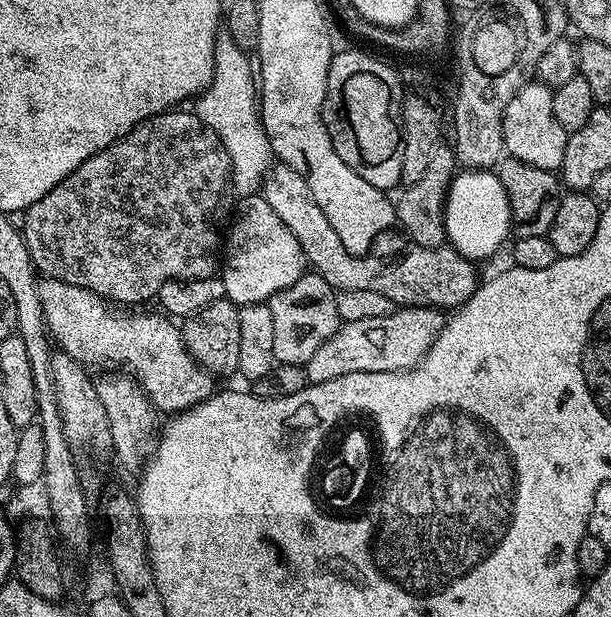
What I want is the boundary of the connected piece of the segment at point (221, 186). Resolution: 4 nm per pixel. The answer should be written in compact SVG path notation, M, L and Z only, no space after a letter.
M168 111L160 113L158 117L150 117L148 121L142 121L120 141L115 141L109 147L97 151L97 155L85 159L85 163L81 163L77 171L73 171L65 180L57 183L57 187L53 187L49 195L37 199L37 203L33 203L25 210L21 217L21 232L29 247L29 255L35 268L44 278L55 278L65 283L76 284L77 287L87 288L97 296L123 307L139 307L142 306L139 305L142 301L147 301L150 297L151 300L158 298L166 281L188 281L216 276L221 265L221 238L233 213L231 197L236 196L235 186L231 184L229 151L225 151L221 139L217 139L214 131L205 125L194 111L179 112L183 111Z

